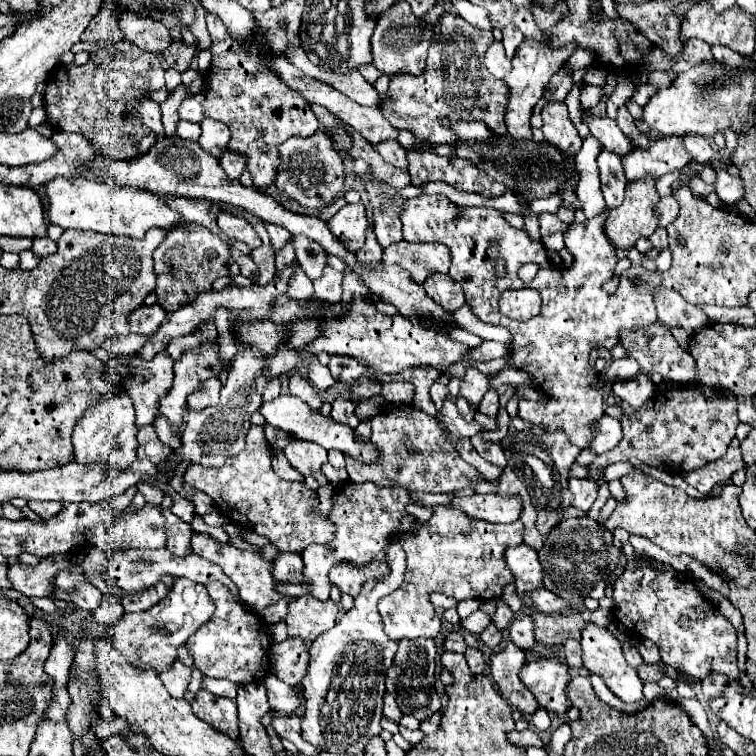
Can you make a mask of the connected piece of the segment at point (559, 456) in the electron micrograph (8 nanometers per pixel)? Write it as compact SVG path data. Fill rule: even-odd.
M515 415L509 423L507 435L501 439L501 447L507 457L507 465L517 473L517 477L525 483L531 495L531 503L537 509L537 529L545 535L563 519L565 509L571 505L573 497L567 489L569 479L569 467L575 463L575 457L581 453L577 445L565 437L565 431L555 429L547 431L541 429L541 425L529 425L529 421L523 421L519 415Z

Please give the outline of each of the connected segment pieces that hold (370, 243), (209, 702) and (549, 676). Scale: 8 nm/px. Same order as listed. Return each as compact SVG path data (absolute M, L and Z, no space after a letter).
M373 227L367 229L367 239L365 239L365 245L361 251L357 251L357 257L359 261L365 261L365 263L377 263L383 255L383 249L381 245L377 245L377 237L373 233Z
M201 689L193 703L193 713L213 725L217 731L237 739L239 737L239 727L237 727L237 707L235 707L235 699L229 699L229 697L217 697L205 689Z
M543 657L521 667L521 681L533 693L537 703L549 713L565 713L567 683L575 675L591 675L587 669L571 669L557 657Z

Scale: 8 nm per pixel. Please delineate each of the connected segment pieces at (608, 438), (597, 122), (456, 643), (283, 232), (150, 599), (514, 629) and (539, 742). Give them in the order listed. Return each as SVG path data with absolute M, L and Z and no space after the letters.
M603 415L593 423L593 441L589 443L589 451L605 453L613 449L621 441L621 437L623 433L621 433L619 419Z
M585 109L581 111L581 121L591 129L591 135L603 143L603 147L611 153L617 153L619 157L627 155L631 151L629 139L623 135L623 131L615 125L611 117L589 117Z
M447 631L443 635L443 649L445 651L459 651L459 653L463 653L467 649L467 645L461 641L461 633Z
M265 223L265 227L267 227L267 231L269 231L273 251L281 251L281 249L287 245L287 241L291 239L291 233L289 233L287 229L283 229L283 227L279 227L279 225L271 225L271 223Z
M159 581L143 591L133 591L131 595L123 597L121 599L121 605L125 609L125 613L131 613L131 611L147 611L151 609L155 603L159 603L167 593L171 591L171 585Z
M525 615L521 619L513 619L509 623L509 637L523 651L531 649L531 645L535 643L535 633L533 631L535 631L535 623L529 615Z
M528 729L525 732L513 731L513 733L509 735L509 741L519 743L521 747L531 747L531 745L535 745L535 747L545 747L543 739L532 729Z

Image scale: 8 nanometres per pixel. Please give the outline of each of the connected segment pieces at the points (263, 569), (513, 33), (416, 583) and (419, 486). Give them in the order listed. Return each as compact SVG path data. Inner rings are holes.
M193 533L191 547L193 547L193 553L197 553L197 555L205 557L207 561L219 565L223 569L223 573L237 585L239 597L249 607L253 607L255 611L263 611L265 607L271 607L281 599L281 593L277 593L277 581L273 577L273 563L265 561L259 553L241 551L233 545L223 545L223 543L215 541L215 539L211 539L209 535L203 535L203 533Z
M507 25L503 29L503 47L505 47L505 53L507 53L509 59L515 55L517 47L521 45L521 41L523 41L523 35L519 33L517 25Z
M437 505L433 517L419 529L413 527L401 535L399 543L406 553L403 585L379 603L385 633L391 639L437 637L441 631L439 615L433 611L429 593L437 591L451 599L497 599L507 583L513 581L505 565L503 551L523 541L523 523L487 523L465 517L451 505Z
M383 409L373 417L371 441L381 449L381 457L377 463L365 465L355 461L353 457L347 457L347 473L349 481L353 483L373 481L377 487L407 487L411 491L449 493L469 487L469 481L481 477L481 473L473 465L465 463L451 447L437 419L419 409ZM403 435L409 437L411 447L403 445Z

